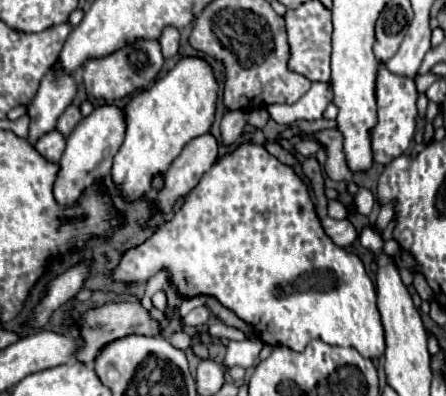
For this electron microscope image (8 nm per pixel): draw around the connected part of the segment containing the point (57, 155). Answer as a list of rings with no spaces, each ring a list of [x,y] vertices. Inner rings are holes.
[[[51,131],[49,135],[41,137],[37,141],[37,153],[43,155],[49,163],[57,163],[63,155],[63,149],[65,149],[65,139],[61,135],[57,135],[57,131]]]

